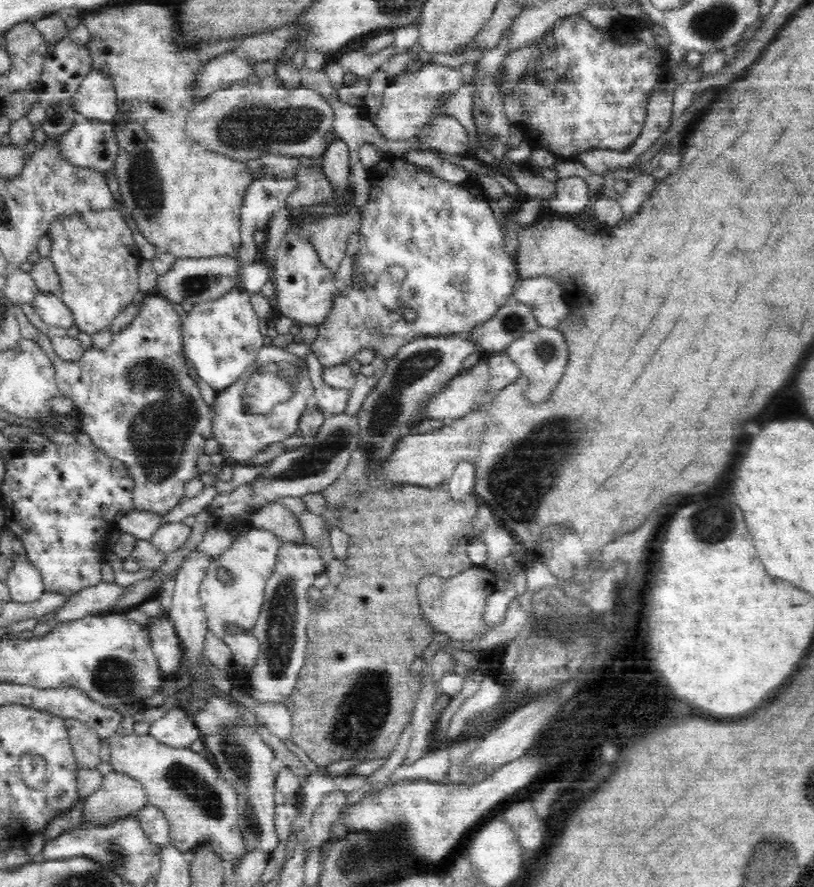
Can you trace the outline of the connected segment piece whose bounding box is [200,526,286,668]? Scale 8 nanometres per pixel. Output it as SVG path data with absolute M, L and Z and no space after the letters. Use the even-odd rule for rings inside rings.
M252 526L235 537L228 550L214 558L207 578L201 587L201 596L207 618L207 626L231 649L235 664L250 668L259 651L258 639L254 636L257 616L263 602L266 582L272 576L278 562L278 554L286 540L265 528ZM224 568L234 576L234 584L225 586L218 579L218 570Z

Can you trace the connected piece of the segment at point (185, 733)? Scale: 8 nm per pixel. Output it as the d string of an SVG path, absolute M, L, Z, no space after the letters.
M172 710L164 717L152 722L150 734L171 747L188 747L198 737L190 711Z

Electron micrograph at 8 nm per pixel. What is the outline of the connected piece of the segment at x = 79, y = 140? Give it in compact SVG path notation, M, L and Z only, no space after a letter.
M81 117L62 138L64 153L70 161L105 172L112 171L119 148L112 122Z

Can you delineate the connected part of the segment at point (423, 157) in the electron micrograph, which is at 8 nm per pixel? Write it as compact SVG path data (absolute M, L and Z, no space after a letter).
M431 150L407 151L402 155L402 161L412 163L414 166L425 167L431 170L435 177L455 184L467 182L466 172L462 167L448 162L442 154Z

